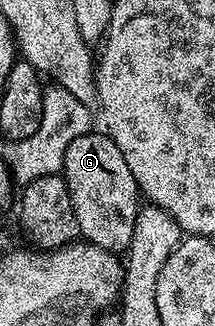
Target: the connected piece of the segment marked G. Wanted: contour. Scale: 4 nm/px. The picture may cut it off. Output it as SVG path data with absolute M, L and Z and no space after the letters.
M90 131L79 135L67 148L62 170L67 191L71 191L71 207L75 211L78 234L90 245L110 249L112 253L128 250L135 231L139 190L135 175L131 175L123 159L123 151L119 151L104 132Z

